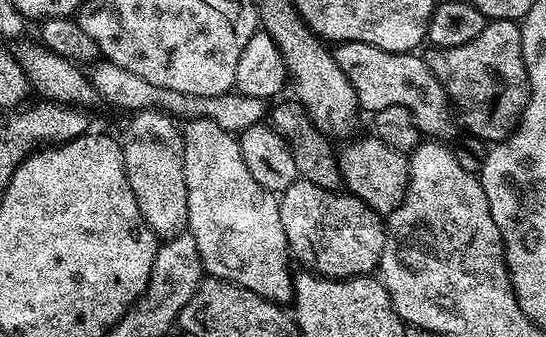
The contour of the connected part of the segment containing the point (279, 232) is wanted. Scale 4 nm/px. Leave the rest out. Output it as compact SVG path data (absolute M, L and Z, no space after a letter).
M191 117L181 126L183 137L184 179L188 191L188 232L196 239L203 270L211 277L236 283L269 301L294 301L294 277L290 273L292 254L286 244L284 227L280 223L279 198L268 192L244 167L235 134L212 119Z

